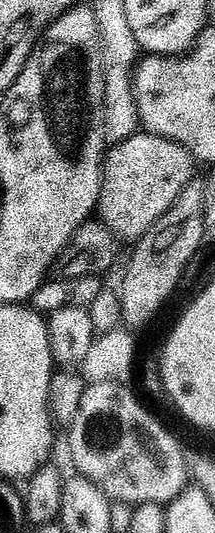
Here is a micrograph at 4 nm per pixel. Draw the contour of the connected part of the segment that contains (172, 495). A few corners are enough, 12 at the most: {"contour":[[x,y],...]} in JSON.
{"contour":[[87,385],[79,475],[116,502],[188,489],[182,446],[129,385]]}

